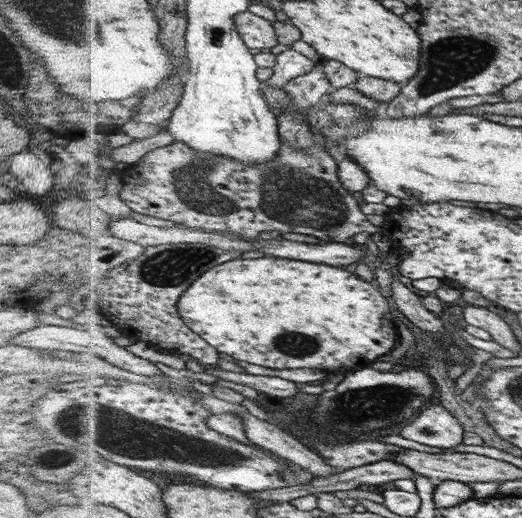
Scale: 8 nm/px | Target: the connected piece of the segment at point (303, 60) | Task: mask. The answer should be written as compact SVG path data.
M289 48L278 54L278 62L273 69L273 75L266 81L272 87L286 86L291 80L311 73L318 65L308 56Z

